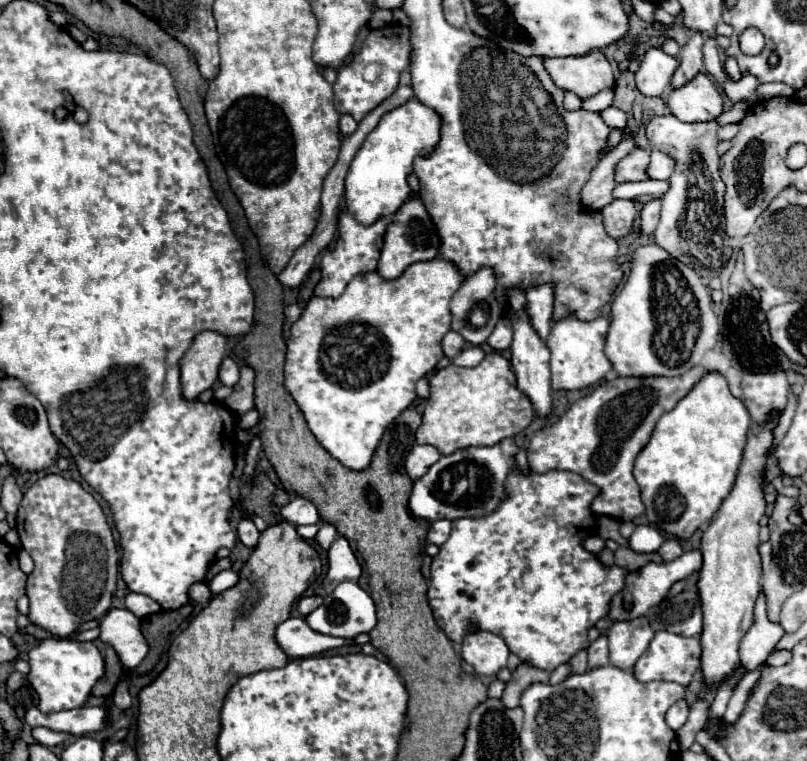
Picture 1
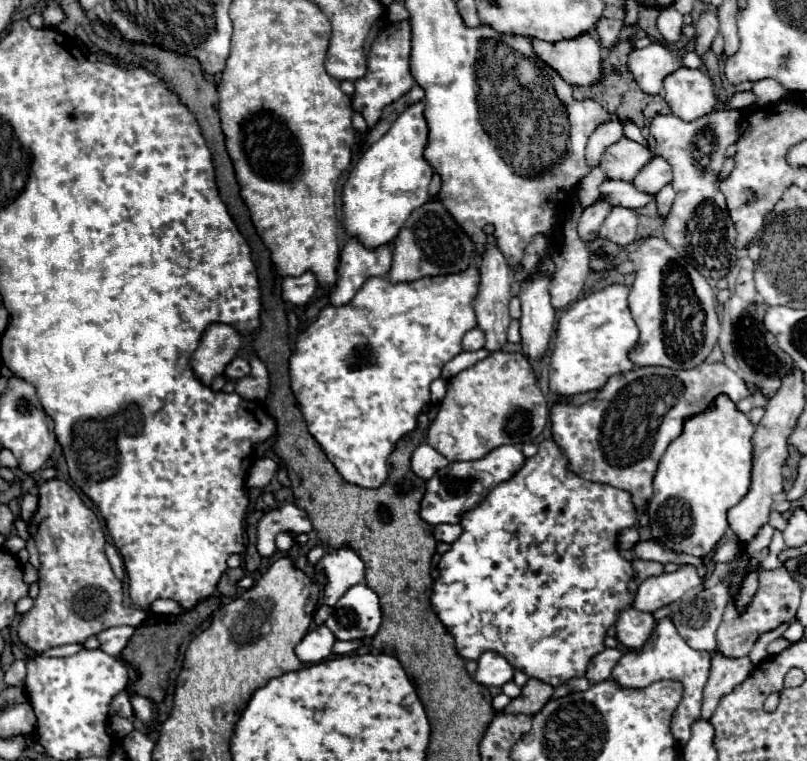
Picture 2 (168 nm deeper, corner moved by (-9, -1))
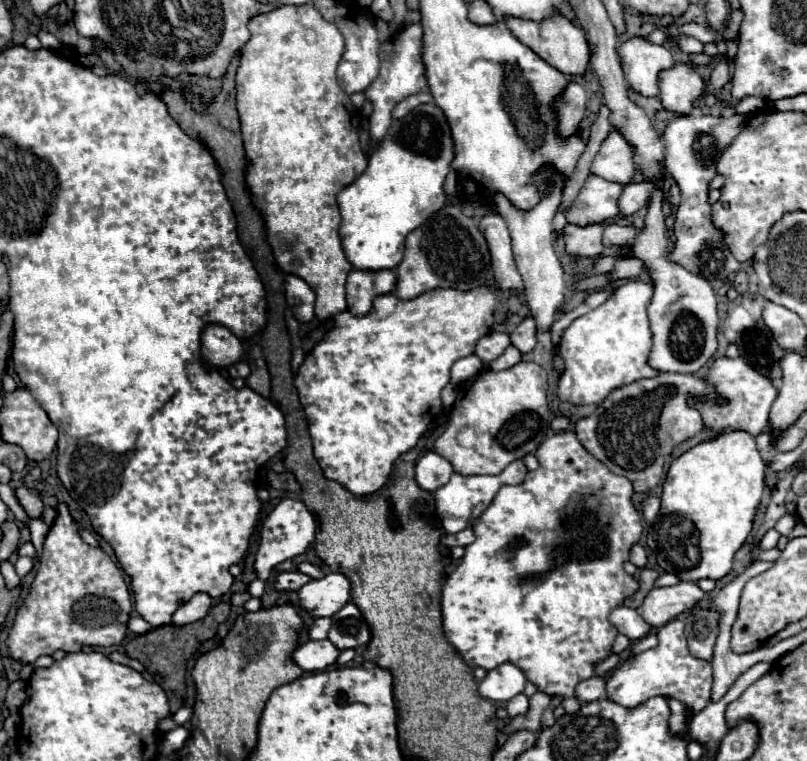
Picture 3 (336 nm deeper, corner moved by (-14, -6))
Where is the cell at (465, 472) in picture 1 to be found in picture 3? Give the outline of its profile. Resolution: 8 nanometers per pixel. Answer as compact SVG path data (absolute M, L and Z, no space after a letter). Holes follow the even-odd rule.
M516 460L512 464L508 464L500 474L496 476L462 476L458 472L454 472L450 476L450 482L442 488L436 490L436 516L440 518L442 522L442 528L448 532L448 534L456 534L464 528L468 528L472 524L472 512L474 508L478 506L478 516L488 508L488 504L492 502L492 498L496 496L496 492L506 486L506 484L520 484L526 476L526 466L522 460Z

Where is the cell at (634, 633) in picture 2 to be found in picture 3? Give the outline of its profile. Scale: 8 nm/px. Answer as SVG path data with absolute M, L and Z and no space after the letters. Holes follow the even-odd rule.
M618 606L616 610L612 610L610 622L616 626L620 634L628 636L630 640L640 640L652 630L652 626L638 614L638 610L626 606Z

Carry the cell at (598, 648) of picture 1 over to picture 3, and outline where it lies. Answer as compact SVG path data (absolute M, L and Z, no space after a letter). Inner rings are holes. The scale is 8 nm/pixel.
M592 676L580 682L580 686L576 686L576 698L580 698L580 702L592 702L604 696L606 696L606 676Z

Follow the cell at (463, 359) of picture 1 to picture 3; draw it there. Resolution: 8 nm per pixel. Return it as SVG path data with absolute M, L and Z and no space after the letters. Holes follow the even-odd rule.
M474 354L468 358L460 358L454 366L452 366L452 384L460 384L472 376L476 376L480 370L484 368L484 364L480 362L480 358L476 358Z

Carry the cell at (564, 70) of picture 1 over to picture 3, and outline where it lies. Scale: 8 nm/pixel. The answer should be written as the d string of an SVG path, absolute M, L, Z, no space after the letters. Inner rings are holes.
M554 14L552 18L548 18L544 22L532 22L532 20L520 20L520 18L506 18L506 22L508 22L508 28L512 30L512 34L516 34L516 38L520 38L520 42L524 42L526 46L532 46L532 50L536 50L536 54L540 54L540 58L544 58L552 68L560 70L562 74L582 76L588 70L590 46L588 46L586 34L582 28L576 28L562 14Z

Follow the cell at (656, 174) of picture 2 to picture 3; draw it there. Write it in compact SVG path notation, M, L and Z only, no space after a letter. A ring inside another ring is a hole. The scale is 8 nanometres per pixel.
M642 180L642 182L630 182L624 186L624 192L620 196L620 214L634 214L642 206L648 206L652 192L660 184L654 180Z

